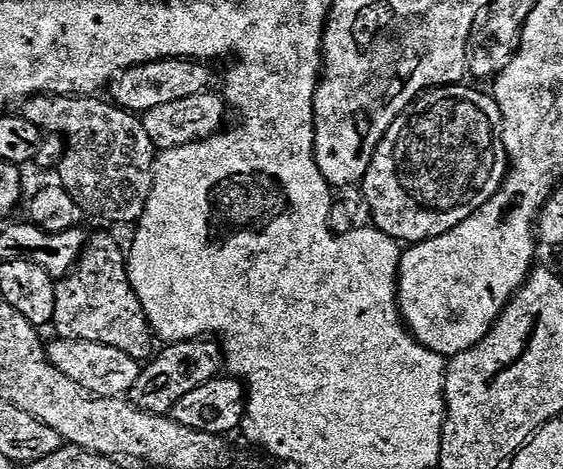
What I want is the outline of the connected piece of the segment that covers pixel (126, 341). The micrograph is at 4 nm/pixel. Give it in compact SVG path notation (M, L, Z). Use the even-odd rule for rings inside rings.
M109 234L92 235L77 265L57 282L52 325L60 337L107 344L138 360L152 359L159 350L149 317L129 279L126 251Z

